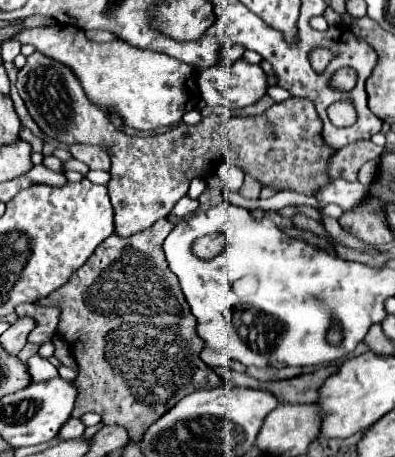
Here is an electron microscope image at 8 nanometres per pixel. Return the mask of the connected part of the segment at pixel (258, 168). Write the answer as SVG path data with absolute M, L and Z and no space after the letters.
M40 52L26 58L24 70L18 72L16 88L30 116L48 138L68 146L92 144L108 150L112 160L108 194L114 206L114 234L118 236L132 236L166 218L172 206L188 192L194 178L206 180L210 176L216 162L222 160L220 146L230 146L230 152L238 152L238 168L258 180L260 186L314 196L330 182L326 164L334 152L322 146L322 120L314 104L304 98L288 98L272 104L258 116L212 114L196 126L178 124L178 128L156 136L126 136L86 98L70 68Z

